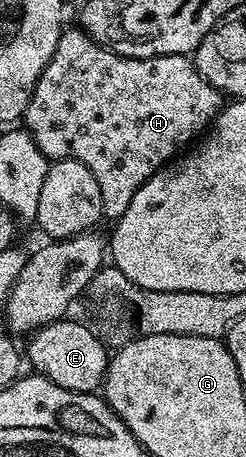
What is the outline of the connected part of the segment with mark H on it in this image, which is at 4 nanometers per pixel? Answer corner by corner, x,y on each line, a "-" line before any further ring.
75,27
69,33
68,30
61,32
58,39
58,47
54,51
50,63
46,63
46,67
34,87
32,98
22,118
22,125
34,139
34,143
38,143
38,147
45,157
49,159
63,159
70,154
75,161
86,163
86,167
90,167
94,179
98,179
98,191
102,195
103,216
105,218
119,219
126,211
126,207
130,207
130,199
134,199
138,187
145,185
159,169
169,164
177,154
187,150
216,120
216,115
221,108
222,94
210,83
206,83
206,79
200,77
200,73
196,70
191,56
166,54
161,57
122,57
112,52
110,48
97,44
88,33

